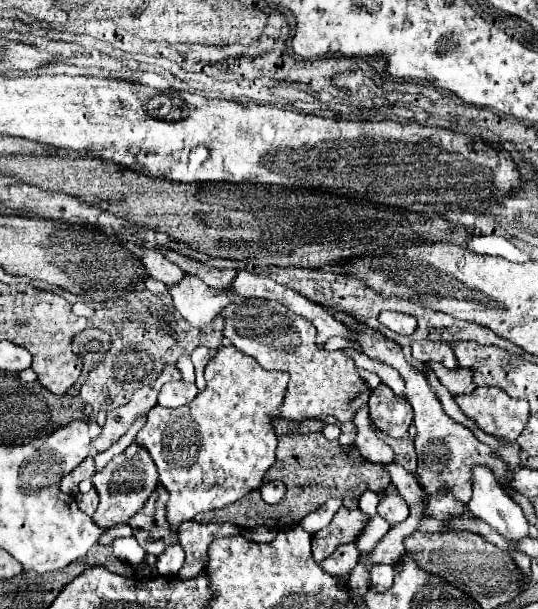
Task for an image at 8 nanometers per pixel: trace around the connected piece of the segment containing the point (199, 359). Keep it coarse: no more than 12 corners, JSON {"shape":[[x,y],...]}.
{"shape":[[206,347],[192,351],[192,363],[196,369],[196,387],[204,389],[204,367],[212,357]]}

